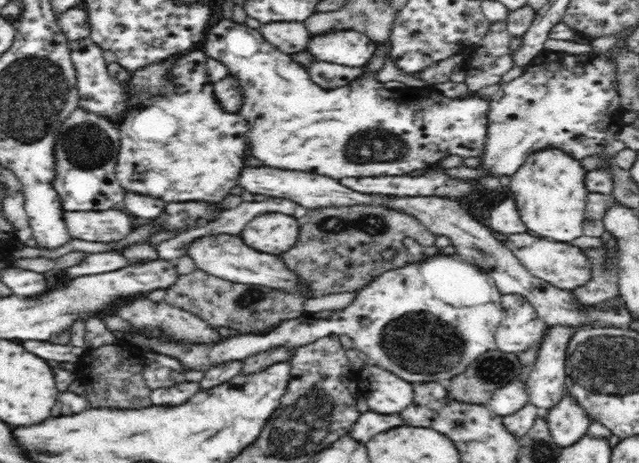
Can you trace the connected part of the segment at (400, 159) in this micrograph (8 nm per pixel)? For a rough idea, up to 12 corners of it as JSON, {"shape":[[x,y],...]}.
{"shape":[[257,29],[203,52],[243,93],[247,153],[333,179],[481,158],[490,98],[385,89],[379,44],[323,89]]}

